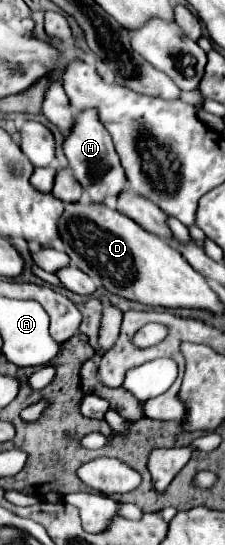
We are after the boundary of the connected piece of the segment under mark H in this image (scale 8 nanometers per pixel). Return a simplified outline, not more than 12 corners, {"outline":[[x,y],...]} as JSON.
{"outline":[[95,108],[63,140],[69,168],[93,202],[119,196],[123,166]]}

